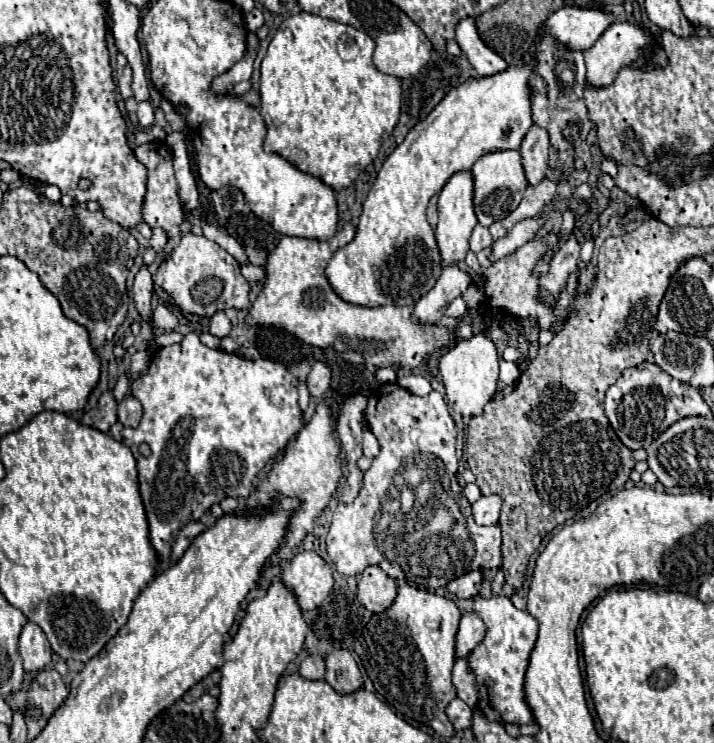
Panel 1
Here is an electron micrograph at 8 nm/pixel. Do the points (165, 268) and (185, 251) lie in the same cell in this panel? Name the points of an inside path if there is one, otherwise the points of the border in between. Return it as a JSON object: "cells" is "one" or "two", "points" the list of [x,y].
{"cells":"one","points":[[180,269]]}

